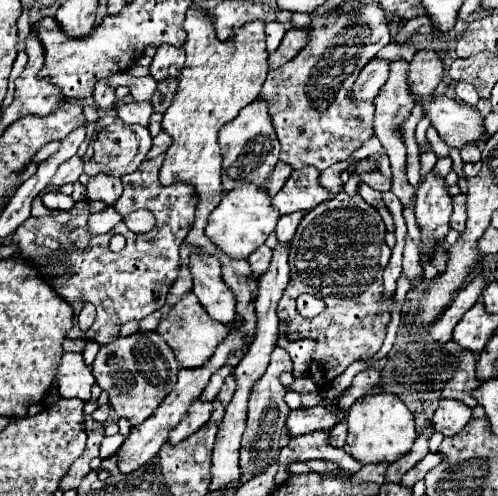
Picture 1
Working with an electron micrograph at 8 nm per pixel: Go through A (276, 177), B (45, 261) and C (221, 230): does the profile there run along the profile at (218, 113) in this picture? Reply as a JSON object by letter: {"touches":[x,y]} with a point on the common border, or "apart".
{"A":"apart","B":{"touches":[181,182]},"C":{"touches":[207,224]}}

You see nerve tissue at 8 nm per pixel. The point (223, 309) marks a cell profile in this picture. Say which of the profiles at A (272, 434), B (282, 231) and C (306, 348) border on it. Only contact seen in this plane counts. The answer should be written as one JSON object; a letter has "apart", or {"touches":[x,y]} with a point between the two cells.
{"A":"apart","B":"apart","C":"apart"}

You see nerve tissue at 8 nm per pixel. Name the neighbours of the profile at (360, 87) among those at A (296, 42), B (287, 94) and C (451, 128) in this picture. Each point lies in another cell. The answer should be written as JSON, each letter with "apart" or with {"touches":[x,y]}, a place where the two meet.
{"A":"apart","B":{"touches":[355,80]},"C":"apart"}

